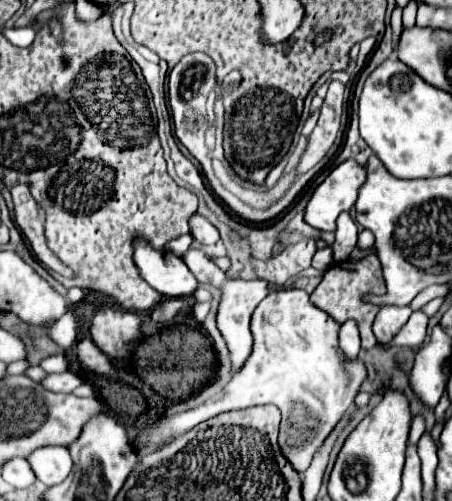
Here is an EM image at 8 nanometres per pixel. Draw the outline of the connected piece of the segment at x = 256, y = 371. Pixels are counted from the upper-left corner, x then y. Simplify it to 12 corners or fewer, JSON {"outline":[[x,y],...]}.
{"outline":[[303,289],[271,291],[253,351],[203,405],[172,404],[137,447],[216,415],[277,405],[303,473],[367,365]]}

